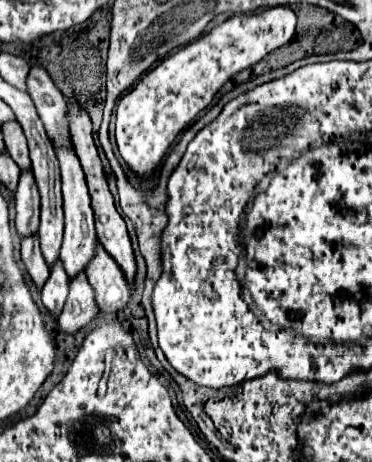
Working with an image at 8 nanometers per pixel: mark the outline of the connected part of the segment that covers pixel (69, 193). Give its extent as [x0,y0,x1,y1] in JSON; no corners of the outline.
[55,144,97,278]

